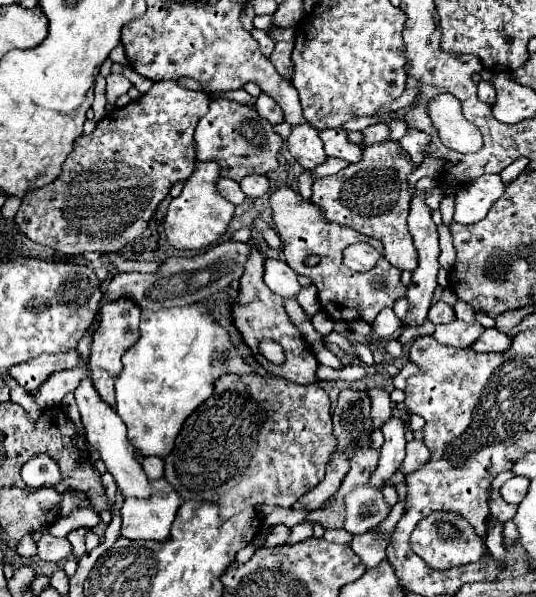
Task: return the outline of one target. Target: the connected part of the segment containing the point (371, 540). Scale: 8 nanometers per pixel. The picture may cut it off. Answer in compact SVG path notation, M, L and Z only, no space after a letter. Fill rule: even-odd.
M365 533L365 535L357 535L351 541L351 549L361 557L363 565L367 569L377 567L383 559L385 559L385 547L389 543L391 533L385 535L377 535L377 533Z

